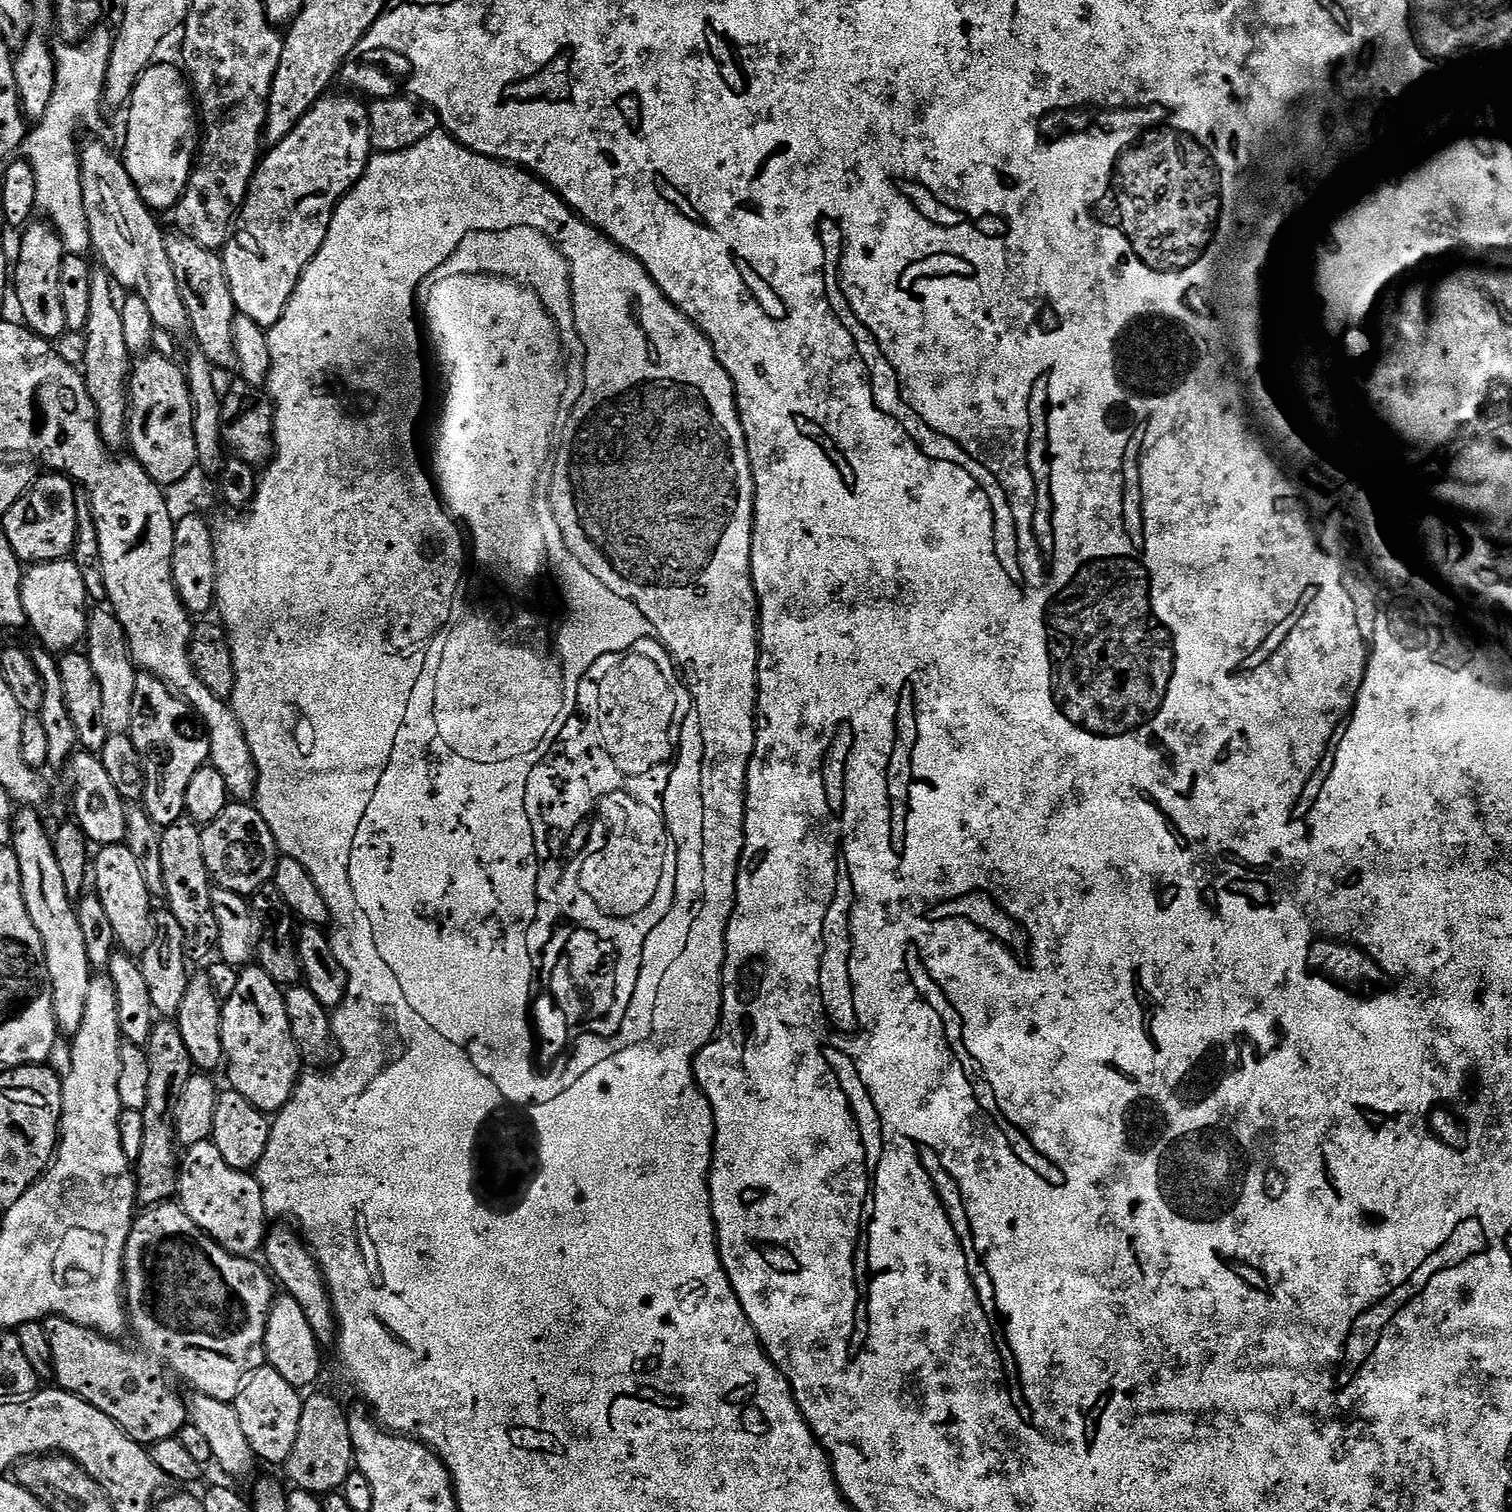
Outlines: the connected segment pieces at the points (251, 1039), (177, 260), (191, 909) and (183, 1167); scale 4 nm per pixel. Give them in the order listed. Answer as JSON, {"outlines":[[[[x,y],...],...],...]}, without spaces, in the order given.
{"outlines":[[[[259,966],[245,967],[237,975],[231,994],[223,1001],[220,1025],[231,1091],[242,1094],[242,1098],[246,1098],[246,1102],[250,1102],[259,1112],[279,1112],[296,1088],[302,1065],[296,1039],[290,1030],[290,1018],[286,1018],[281,985],[276,984],[270,974]]],[[[186,234],[175,235],[166,239],[166,254],[170,254],[170,266],[174,266],[174,278],[178,278],[178,294],[182,294],[191,335],[196,335],[196,344],[200,347],[197,349],[217,369],[235,369],[234,321],[238,313],[230,294],[223,255],[206,246],[198,246],[198,242]]],[[[185,818],[160,833],[162,846],[162,878],[167,911],[178,918],[182,926],[184,950],[189,957],[204,956],[216,943],[216,919],[212,909],[213,881],[206,870],[206,858],[202,858],[201,829]]],[[[211,1139],[187,1145],[178,1164],[176,1190],[184,1213],[227,1252],[251,1257],[259,1253],[266,1235],[266,1213],[260,1184],[255,1175],[238,1170],[218,1154]]]]}

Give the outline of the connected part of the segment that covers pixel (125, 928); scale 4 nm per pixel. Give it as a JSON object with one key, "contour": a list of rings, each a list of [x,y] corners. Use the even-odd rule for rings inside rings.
{"contour":[[[127,843],[105,844],[95,853],[90,872],[96,876],[95,895],[106,906],[106,914],[110,918],[110,926],[114,926],[117,945],[129,954],[139,954],[148,945],[154,927],[154,897],[148,891],[146,878],[142,878],[140,860]]]}

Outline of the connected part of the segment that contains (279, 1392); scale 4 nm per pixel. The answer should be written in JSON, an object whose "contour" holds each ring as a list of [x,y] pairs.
{"contour":[[[267,1366],[254,1368],[245,1374],[238,1386],[234,1407],[238,1414],[238,1423],[242,1425],[242,1434],[250,1442],[250,1450],[257,1461],[283,1465],[294,1448],[294,1438],[298,1436],[298,1418],[302,1418],[301,1389],[294,1387],[278,1370]]]}

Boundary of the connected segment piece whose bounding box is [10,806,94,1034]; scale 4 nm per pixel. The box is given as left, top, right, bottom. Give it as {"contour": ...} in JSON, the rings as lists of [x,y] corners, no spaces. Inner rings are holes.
{"contour":[[[24,806],[15,813],[10,846],[18,858],[22,874],[20,889],[30,922],[34,922],[34,930],[38,930],[44,947],[44,969],[48,972],[48,990],[52,994],[56,1027],[61,1033],[74,1034],[78,1026],[82,1026],[86,994],[90,990],[94,969],[86,958],[86,944],[82,939],[82,926],[78,926],[76,904],[66,890],[66,882],[62,882],[58,858],[54,858],[52,837],[36,812],[39,811],[35,807]]]}

